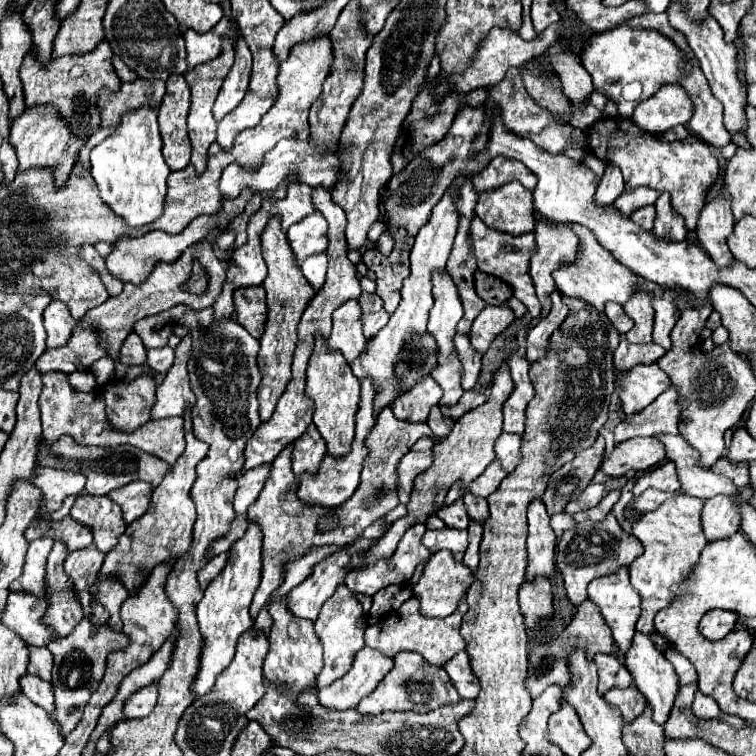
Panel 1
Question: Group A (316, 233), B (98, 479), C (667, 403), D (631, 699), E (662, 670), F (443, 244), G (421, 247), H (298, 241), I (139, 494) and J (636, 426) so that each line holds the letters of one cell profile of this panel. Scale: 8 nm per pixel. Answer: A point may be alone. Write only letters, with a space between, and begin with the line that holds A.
A H
B
C J
D
E
F G
I

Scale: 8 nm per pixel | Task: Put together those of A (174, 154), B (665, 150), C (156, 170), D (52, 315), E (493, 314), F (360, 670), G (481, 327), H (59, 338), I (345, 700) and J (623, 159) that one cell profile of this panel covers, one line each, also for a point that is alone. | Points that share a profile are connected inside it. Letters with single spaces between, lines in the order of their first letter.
A
B J
C
D H
E G
F I

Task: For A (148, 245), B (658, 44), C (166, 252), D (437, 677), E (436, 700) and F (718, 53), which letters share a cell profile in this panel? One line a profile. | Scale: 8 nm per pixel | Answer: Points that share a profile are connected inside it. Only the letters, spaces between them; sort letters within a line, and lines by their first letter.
A C
B
D E
F

